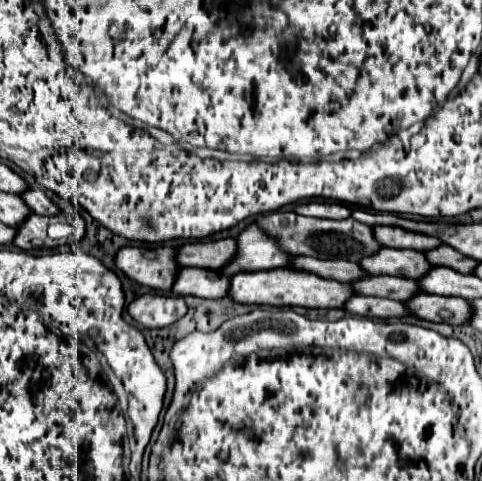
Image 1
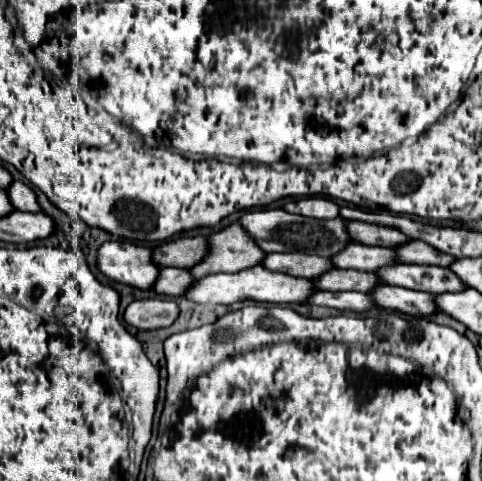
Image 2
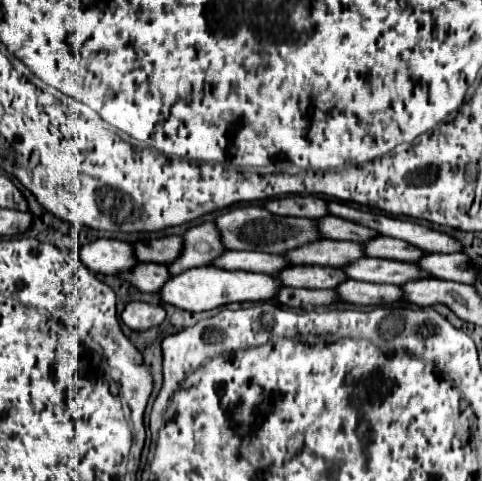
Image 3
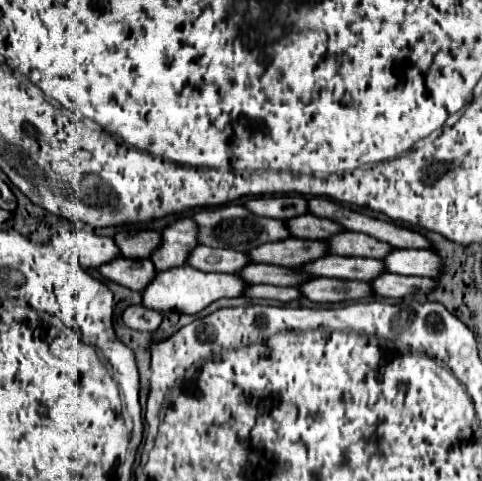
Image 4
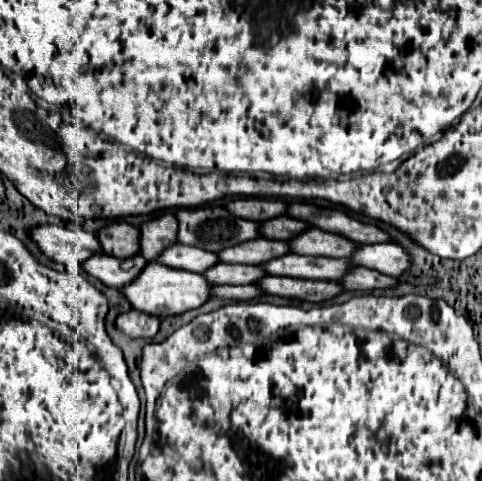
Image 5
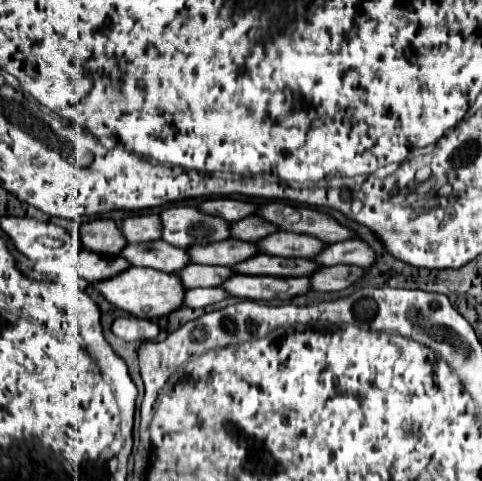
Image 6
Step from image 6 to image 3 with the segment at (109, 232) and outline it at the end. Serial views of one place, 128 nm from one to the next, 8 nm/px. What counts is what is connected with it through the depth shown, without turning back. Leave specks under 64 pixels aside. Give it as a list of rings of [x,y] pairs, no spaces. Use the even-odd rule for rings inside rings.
[[[162,236],[134,244],[134,254],[140,262],[172,264],[182,254],[182,236]]]

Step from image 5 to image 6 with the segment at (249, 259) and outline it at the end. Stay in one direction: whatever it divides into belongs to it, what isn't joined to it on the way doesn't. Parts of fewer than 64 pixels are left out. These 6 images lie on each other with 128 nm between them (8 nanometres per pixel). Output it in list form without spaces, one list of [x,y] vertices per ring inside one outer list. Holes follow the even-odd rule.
[[[236,238],[190,248],[188,250],[194,264],[210,264],[210,266],[236,266],[252,256],[258,254],[258,244],[254,242],[242,242]]]

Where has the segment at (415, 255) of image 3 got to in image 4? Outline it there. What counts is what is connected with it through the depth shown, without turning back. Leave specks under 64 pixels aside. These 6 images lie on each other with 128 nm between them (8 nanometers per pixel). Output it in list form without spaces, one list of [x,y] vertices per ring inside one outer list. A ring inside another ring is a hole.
[[[342,232],[328,240],[332,254],[340,256],[364,256],[364,258],[386,258],[394,246],[380,242],[368,234]]]

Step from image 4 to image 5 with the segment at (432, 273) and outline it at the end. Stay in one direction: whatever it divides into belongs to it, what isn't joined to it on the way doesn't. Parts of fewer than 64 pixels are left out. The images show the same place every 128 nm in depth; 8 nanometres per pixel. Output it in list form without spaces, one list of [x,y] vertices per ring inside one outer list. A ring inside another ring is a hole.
[[[364,244],[354,254],[352,260],[358,266],[366,266],[378,270],[382,274],[398,278],[400,274],[408,272],[412,266],[412,256],[398,244]]]

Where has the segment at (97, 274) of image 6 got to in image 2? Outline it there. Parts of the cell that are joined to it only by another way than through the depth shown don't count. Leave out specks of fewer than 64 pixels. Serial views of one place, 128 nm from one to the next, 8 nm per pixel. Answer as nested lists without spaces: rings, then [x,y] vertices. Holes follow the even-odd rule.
[[[162,268],[154,290],[158,294],[168,294],[168,296],[178,298],[178,296],[184,296],[192,288],[194,282],[196,278],[192,276],[192,272],[184,268]]]

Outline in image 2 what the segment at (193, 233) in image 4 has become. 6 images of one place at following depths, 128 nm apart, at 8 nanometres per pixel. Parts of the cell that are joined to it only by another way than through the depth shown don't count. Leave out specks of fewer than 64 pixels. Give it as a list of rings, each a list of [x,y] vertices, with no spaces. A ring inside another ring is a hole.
[[[232,224],[212,236],[208,236],[208,256],[190,272],[196,278],[218,272],[240,272],[252,268],[264,260],[266,252],[254,242],[254,238],[240,226]]]

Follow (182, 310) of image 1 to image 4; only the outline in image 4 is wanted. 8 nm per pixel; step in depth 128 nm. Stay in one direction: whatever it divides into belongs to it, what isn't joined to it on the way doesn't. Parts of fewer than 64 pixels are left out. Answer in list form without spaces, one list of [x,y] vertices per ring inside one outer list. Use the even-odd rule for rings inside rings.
[[[138,304],[138,306],[128,306],[122,314],[122,320],[132,330],[154,332],[162,322],[162,314],[158,310],[146,308],[144,304]]]

